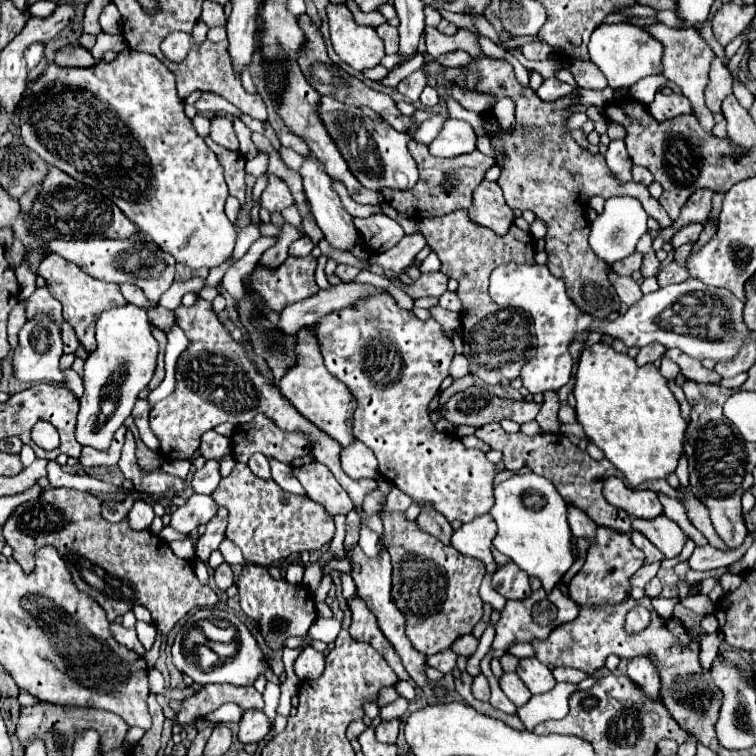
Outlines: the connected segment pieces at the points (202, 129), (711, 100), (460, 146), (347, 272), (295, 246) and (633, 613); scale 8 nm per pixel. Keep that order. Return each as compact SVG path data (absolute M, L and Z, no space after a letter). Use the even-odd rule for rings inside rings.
M195 115L191 121L193 121L195 131L197 131L201 137L207 137L207 135L209 135L209 125L211 125L211 119L209 119L209 117L205 117L205 115Z
M719 57L713 59L711 63L711 71L709 71L709 83L705 87L705 101L707 107L713 113L721 113L721 103L727 95L733 93L733 79L729 69L723 65L723 61Z
M447 119L439 135L431 141L429 153L433 157L457 157L475 149L475 133L469 123Z
M337 265L337 269L335 269L335 275L341 277L345 283L353 281L357 273L359 273L359 269L357 267L351 267L351 265Z
M301 237L301 239L297 239L297 241L291 243L289 255L291 255L291 257L305 257L305 255L311 253L311 249L313 249L311 239L309 239L309 237Z
M635 607L627 613L627 621L625 621L625 631L629 635L639 633L643 629L647 629L651 623L651 613L645 607Z

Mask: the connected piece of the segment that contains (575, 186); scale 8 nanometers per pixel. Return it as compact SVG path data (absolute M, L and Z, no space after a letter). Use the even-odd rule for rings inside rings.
M473 57L471 65L465 69L473 69L477 73L477 83L473 91L491 95L495 101L509 97L515 101L515 129L505 133L493 113L489 109L481 115L483 129L491 139L491 145L497 153L495 163L501 167L501 175L497 179L499 187L505 193L505 201L511 209L531 209L537 219L545 221L547 235L545 235L545 253L547 253L547 267L555 277L561 277L567 285L567 293L579 305L581 311L587 311L595 317L609 317L609 313L617 311L621 301L615 293L615 287L607 279L609 265L599 259L589 243L591 223L587 219L589 199L592 196L601 196L608 199L612 196L637 197L645 209L645 213L657 219L661 229L673 225L669 215L663 211L657 199L649 195L649 189L641 183L629 181L619 185L617 179L611 175L605 157L601 153L591 155L589 151L581 149L565 129L559 129L553 123L553 103L543 103L529 87L519 85L513 65L507 59L493 59L493 57Z

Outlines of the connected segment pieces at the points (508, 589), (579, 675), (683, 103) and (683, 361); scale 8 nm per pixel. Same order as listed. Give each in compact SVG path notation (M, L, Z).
M507 563L499 567L493 575L493 589L505 595L507 599L525 599L531 593L529 575L521 571L515 563Z
M557 667L553 669L553 675L557 681L567 681L567 683L579 683L589 677L589 673L583 673L579 669L569 669L569 667Z
M657 93L653 103L647 105L647 111L655 121L667 121L677 115L691 113L691 103L687 103L687 99L681 93L671 93L671 95Z
M669 349L665 353L667 357L671 357L679 367L681 367L681 373L691 379L691 381L697 381L697 383L719 383L723 377L717 375L713 369L705 369L701 365L701 361L697 359L691 359L689 355L685 355L683 351L679 349Z

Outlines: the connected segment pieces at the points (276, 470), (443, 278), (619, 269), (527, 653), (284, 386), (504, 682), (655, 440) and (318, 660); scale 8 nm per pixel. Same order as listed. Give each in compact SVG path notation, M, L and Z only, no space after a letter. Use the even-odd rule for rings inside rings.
M269 459L269 463L271 463L273 481L275 481L283 491L293 493L293 495L305 495L305 489L303 489L301 483L295 479L291 465L279 463L279 461L275 461L275 459Z
M425 273L419 279L415 279L411 285L403 285L397 283L397 287L401 287L409 297L419 299L419 297L441 297L447 291L447 281L449 277L445 273Z
M633 253L631 257L625 257L625 259L617 261L615 265L611 265L611 269L617 275L631 275L633 271L641 269L641 255L639 253Z
M515 643L515 645L509 647L509 653L515 655L515 657L521 657L521 659L523 657L535 657L535 649L529 643L521 643L521 645Z
M305 327L299 331L299 363L293 367L293 371L287 371L287 375L279 381L279 391L285 399L291 401L291 405L309 419L315 427L319 427L323 433L331 435L341 447L347 447L355 441L353 437L353 413L357 407L355 397L347 389L345 383L335 379L327 367L323 365L323 357L319 355L319 343L311 331Z
M503 673L501 679L499 679L499 685L501 685L503 693L505 693L517 707L525 705L525 703L533 697L531 691L527 689L527 685L523 685L521 677L515 675L515 673Z
M597 343L581 355L573 393L577 399L577 421L583 425L585 435L627 477L631 487L637 487L651 479L667 479L677 469L683 453L687 419L681 417L679 401L675 399L675 395L667 387L667 379L659 373L655 365L637 367L637 363L629 355L617 353L605 343Z
M311 647L299 655L295 661L295 673L299 679L317 679L323 673L325 655L313 651Z

